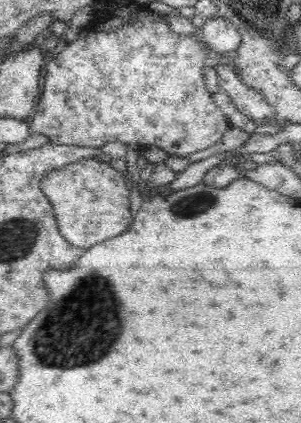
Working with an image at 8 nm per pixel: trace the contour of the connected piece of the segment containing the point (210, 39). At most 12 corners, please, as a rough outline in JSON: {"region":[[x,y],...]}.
{"region":[[223,17],[206,19],[202,43],[219,54],[237,51],[238,28]]}

